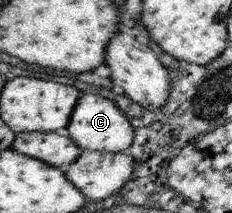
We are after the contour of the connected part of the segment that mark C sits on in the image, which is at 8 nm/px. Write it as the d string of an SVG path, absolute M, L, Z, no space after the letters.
M94 93L84 94L80 96L79 103L72 113L71 123L64 132L76 141L82 151L97 150L101 153L125 151L133 143L133 127L123 113L119 102L109 101L109 98Z

